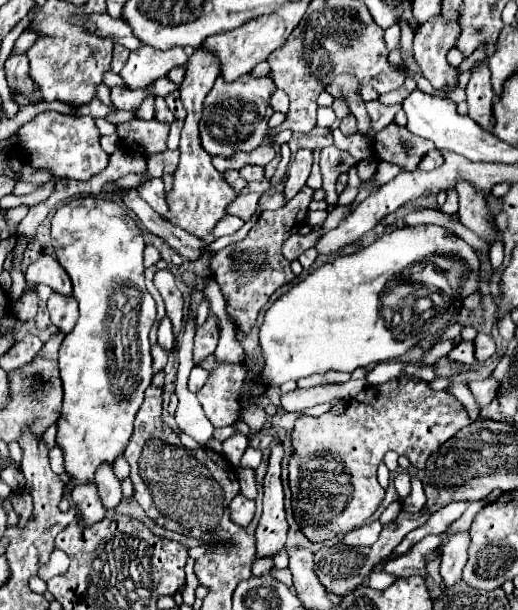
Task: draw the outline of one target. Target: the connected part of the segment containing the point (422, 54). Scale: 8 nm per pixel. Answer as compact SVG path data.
M443 17L431 19L417 29L413 41L413 55L423 69L425 79L431 81L435 91L445 85L455 85L459 71L451 67L445 59L447 51L455 45L459 35L459 21L445 21Z

